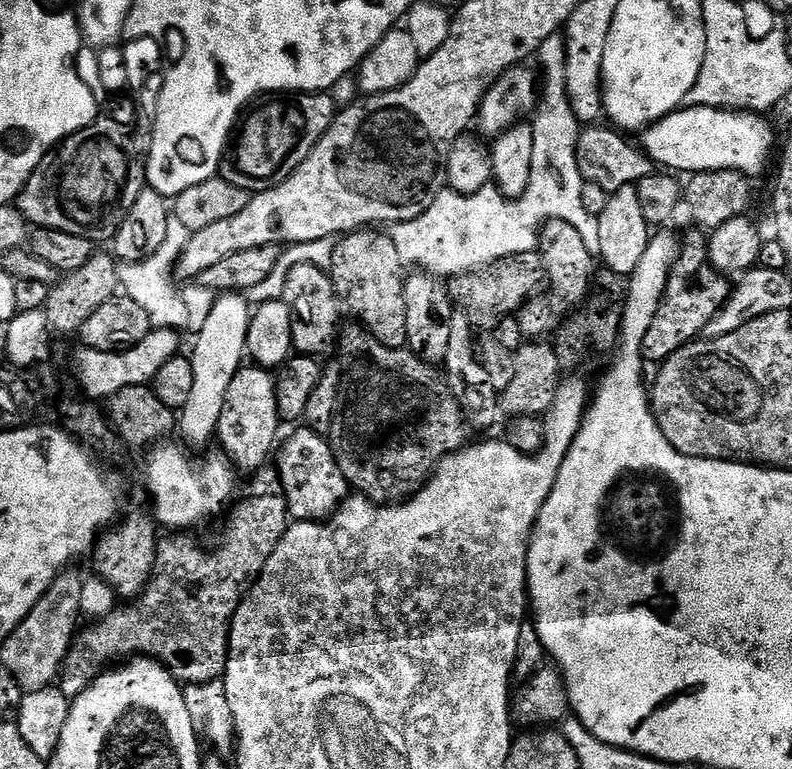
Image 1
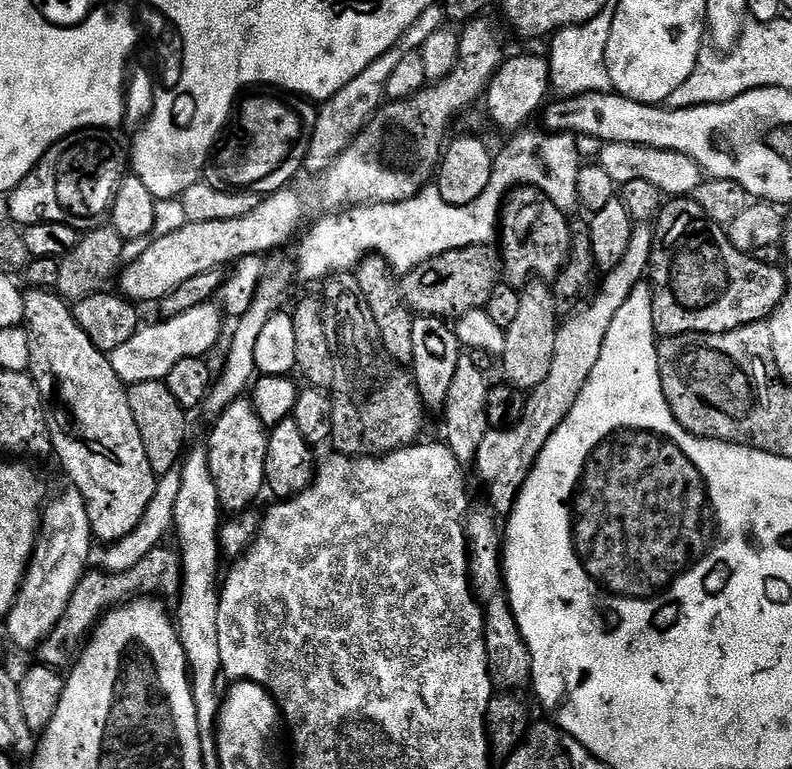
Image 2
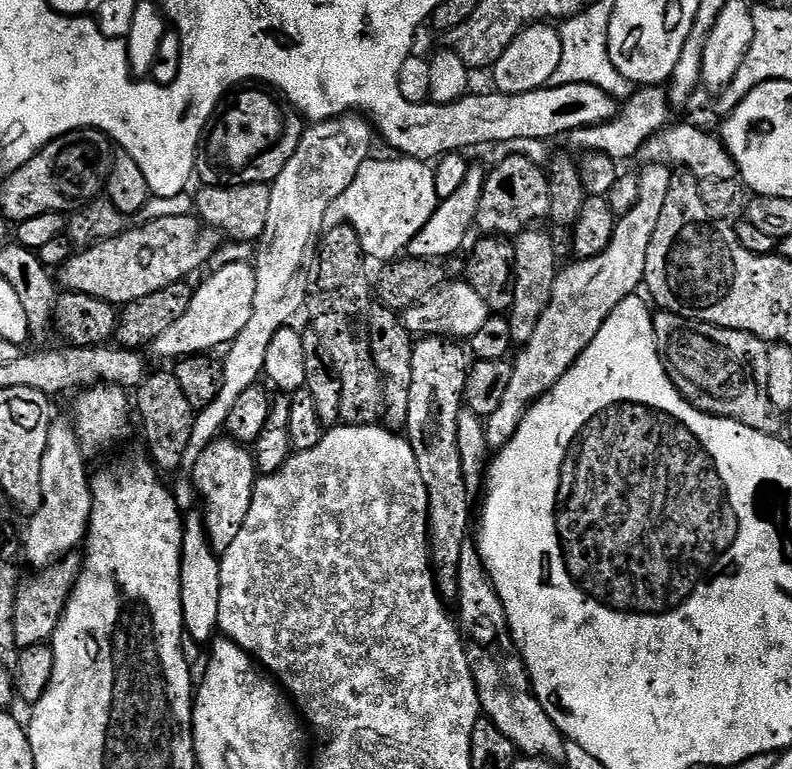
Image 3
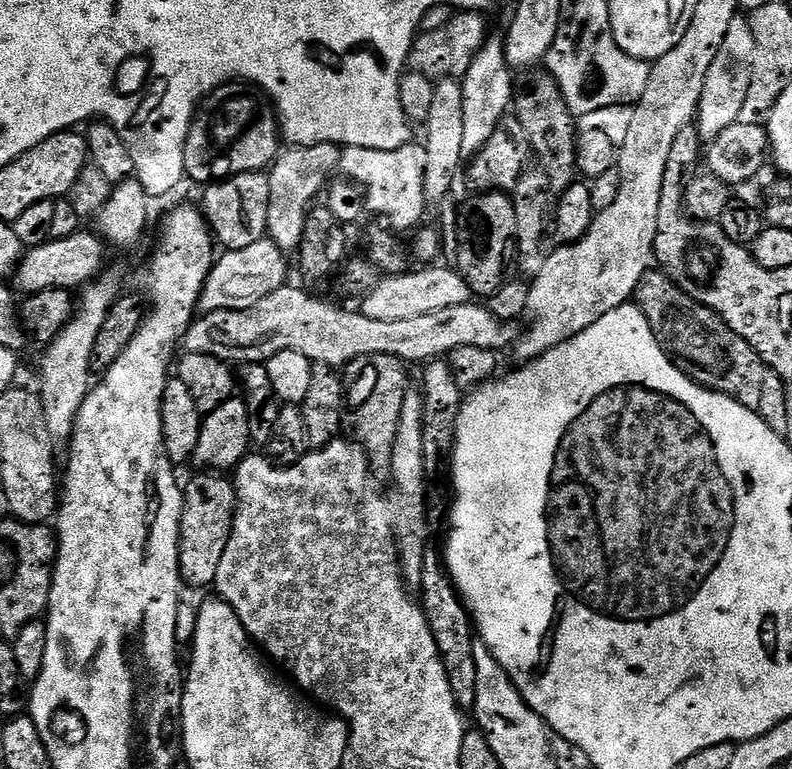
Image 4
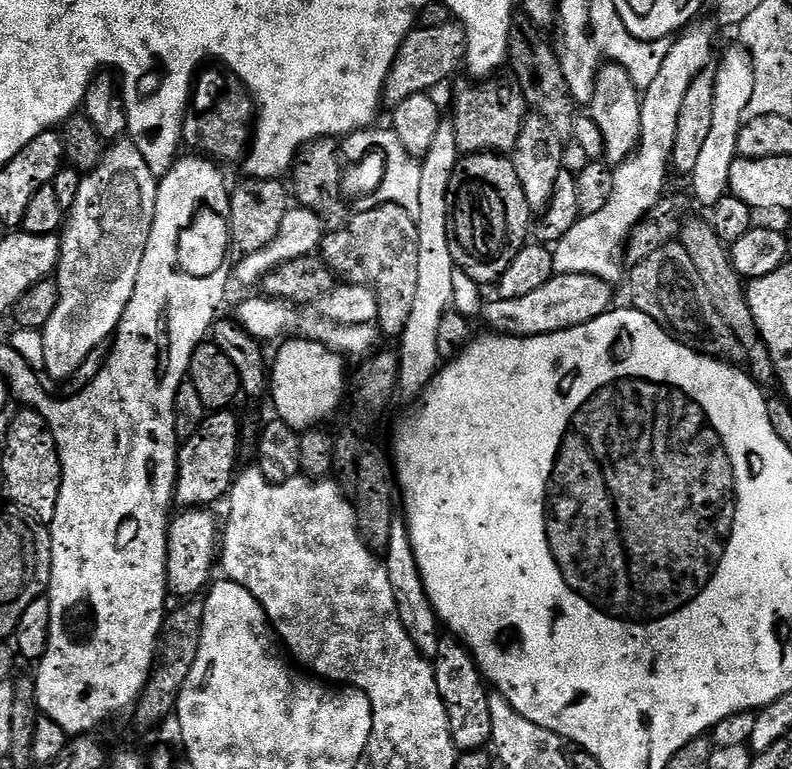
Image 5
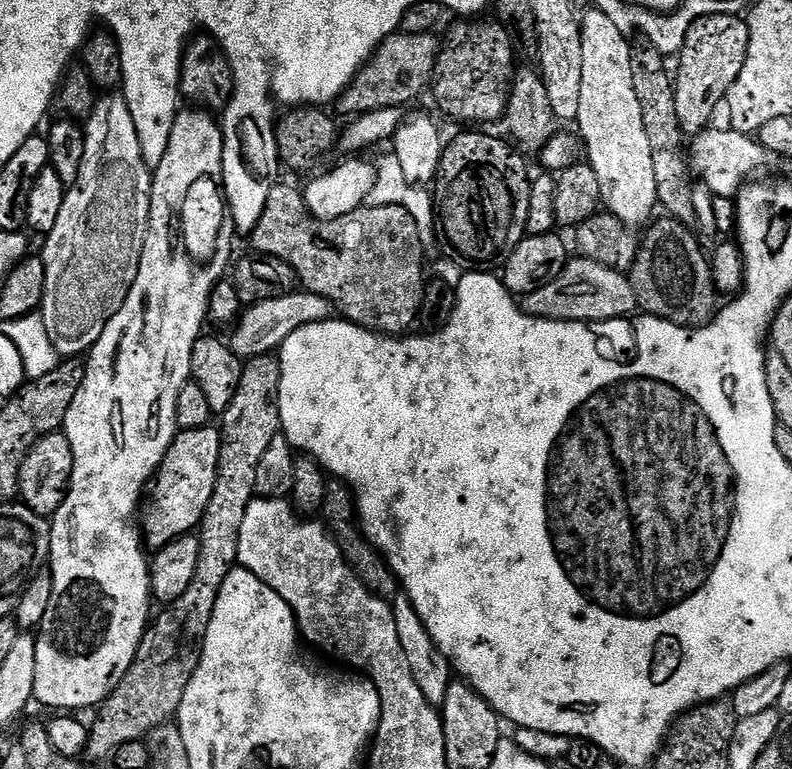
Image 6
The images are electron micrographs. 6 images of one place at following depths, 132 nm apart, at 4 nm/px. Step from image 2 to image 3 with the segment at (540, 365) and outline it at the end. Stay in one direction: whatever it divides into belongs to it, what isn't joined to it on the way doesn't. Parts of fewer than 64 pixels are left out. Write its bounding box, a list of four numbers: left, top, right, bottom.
[506,226,558,345]

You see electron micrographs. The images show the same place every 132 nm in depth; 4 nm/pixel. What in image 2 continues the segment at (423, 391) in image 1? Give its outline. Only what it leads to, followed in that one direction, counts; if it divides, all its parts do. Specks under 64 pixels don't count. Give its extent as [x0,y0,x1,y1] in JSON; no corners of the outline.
[320,273,426,456]

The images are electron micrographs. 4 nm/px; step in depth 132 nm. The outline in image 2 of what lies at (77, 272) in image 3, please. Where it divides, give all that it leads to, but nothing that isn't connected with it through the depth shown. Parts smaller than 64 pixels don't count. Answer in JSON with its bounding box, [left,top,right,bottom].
[118,186,307,302]

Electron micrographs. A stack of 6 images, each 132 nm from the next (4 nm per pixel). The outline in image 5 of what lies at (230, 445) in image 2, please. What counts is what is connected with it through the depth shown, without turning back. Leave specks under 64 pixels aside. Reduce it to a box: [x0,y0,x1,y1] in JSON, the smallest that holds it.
[166,507,221,598]

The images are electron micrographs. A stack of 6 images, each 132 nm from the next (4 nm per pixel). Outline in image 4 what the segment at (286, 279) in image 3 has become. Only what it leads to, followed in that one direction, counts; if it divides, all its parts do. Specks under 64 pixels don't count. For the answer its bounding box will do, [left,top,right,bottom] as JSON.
[267,144,341,252]

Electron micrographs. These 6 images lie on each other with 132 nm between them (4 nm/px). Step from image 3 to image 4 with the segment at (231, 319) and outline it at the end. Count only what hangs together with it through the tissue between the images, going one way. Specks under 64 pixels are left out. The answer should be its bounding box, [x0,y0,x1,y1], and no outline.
[199,238,288,311]

